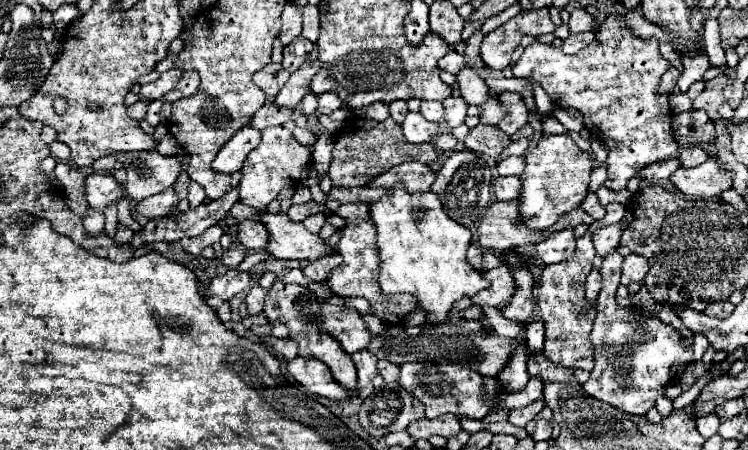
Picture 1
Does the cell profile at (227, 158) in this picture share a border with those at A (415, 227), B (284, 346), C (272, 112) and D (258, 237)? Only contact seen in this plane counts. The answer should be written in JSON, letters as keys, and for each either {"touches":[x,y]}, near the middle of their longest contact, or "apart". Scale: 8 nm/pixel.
{"A":"apart","B":"apart","C":{"touches":[254,127]},"D":"apart"}

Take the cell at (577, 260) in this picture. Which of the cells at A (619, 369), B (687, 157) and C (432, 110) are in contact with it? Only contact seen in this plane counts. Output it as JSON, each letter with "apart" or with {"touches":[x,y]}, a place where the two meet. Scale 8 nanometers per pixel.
{"A":{"touches":[589,338]},"B":"apart","C":"apart"}

